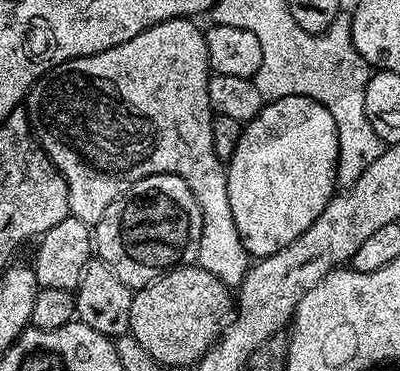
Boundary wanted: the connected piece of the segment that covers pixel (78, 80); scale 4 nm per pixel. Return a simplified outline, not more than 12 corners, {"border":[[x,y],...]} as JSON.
{"border":[[169,19],[26,92],[71,215],[179,175],[237,289],[203,28]]}

